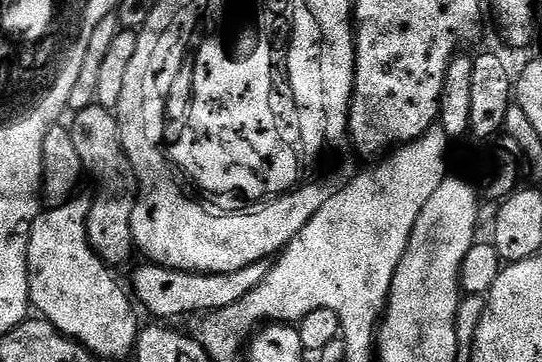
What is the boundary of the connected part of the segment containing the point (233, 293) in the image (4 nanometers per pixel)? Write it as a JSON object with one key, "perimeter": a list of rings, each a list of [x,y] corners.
{"perimeter":[[[269,261],[251,263],[251,267],[243,267],[230,273],[188,273],[178,269],[168,269],[165,265],[144,263],[133,273],[132,296],[136,304],[150,313],[150,318],[189,317],[192,313],[204,315],[217,309],[231,307],[231,303],[239,303],[269,274]]]}

